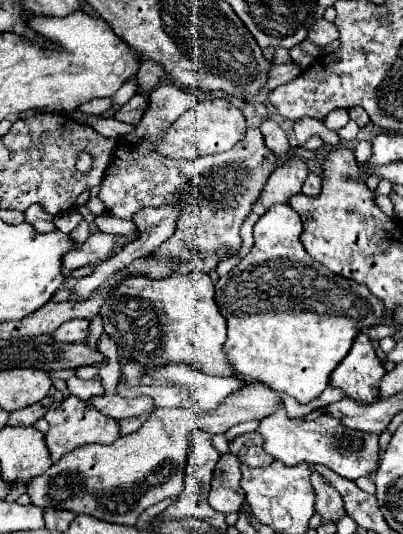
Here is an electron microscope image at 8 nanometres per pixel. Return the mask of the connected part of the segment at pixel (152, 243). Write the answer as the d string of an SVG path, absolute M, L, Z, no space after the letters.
M160 206L160 208L142 208L142 210L138 210L136 216L132 218L132 222L134 222L136 228L140 230L140 238L138 238L136 242L130 242L122 252L118 252L116 256L112 256L112 258L106 260L104 264L96 266L94 272L92 272L90 276L78 280L78 282L76 282L76 288L74 288L76 296L82 298L82 300L90 298L90 294L92 294L102 282L106 282L110 276L114 276L118 270L126 268L132 260L136 260L136 258L144 258L144 256L148 256L150 252L154 252L164 240L168 240L168 238L172 236L172 232L174 232L174 228L176 228L176 220L178 220L178 216L180 216L180 212L168 212L168 206Z

